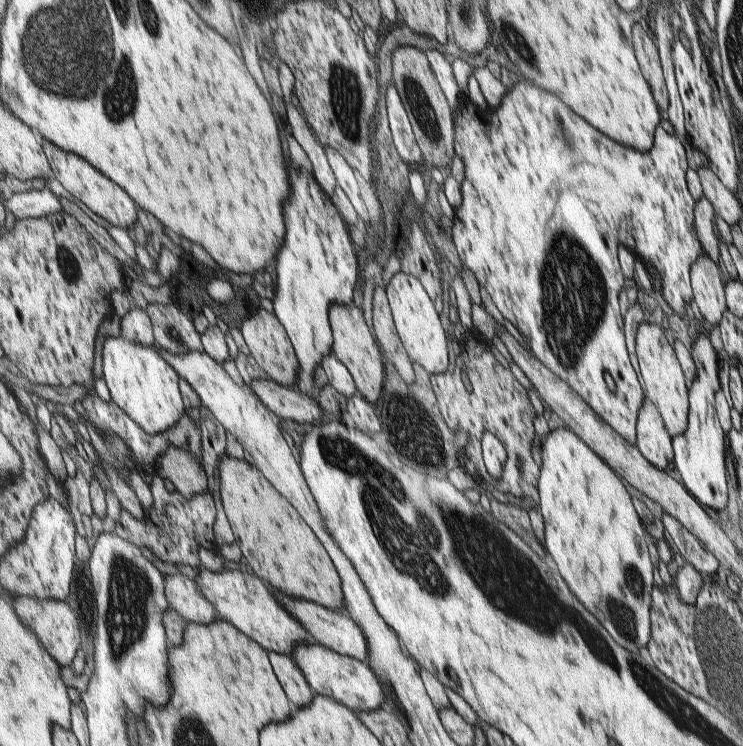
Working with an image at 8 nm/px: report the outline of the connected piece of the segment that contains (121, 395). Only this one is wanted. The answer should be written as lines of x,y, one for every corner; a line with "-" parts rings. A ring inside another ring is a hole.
126,336
108,338
105,346
104,377
112,398
118,402
148,434
166,434
184,420
188,412
181,386
181,376
176,367
164,358
158,347
148,348
136,342
128,342

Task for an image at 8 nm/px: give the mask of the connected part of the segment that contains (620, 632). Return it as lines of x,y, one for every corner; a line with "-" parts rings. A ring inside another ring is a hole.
566,427
550,431
542,442
542,466
538,478
540,502
538,509
543,516
544,546
556,562
560,574
572,586
572,594
600,614
608,634
632,654
648,646
651,637
650,592
652,592
652,564
648,558
648,538
640,526
638,514
630,502
620,478
604,464
575,433

